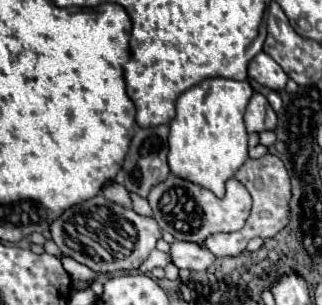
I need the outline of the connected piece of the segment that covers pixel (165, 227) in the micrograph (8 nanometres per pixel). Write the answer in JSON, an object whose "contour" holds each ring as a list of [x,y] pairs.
{"contour":[[[168,175],[166,181],[158,183],[150,191],[148,203],[150,203],[150,207],[154,211],[154,219],[162,231],[168,231],[176,241],[204,245],[206,237],[214,235],[214,233],[220,233],[220,231],[230,233],[230,231],[242,229],[248,219],[248,213],[250,213],[252,197],[250,197],[248,189],[234,177],[228,179],[228,183],[226,183],[226,197],[218,199],[218,197],[214,197],[214,193],[210,193],[208,189],[202,189],[200,185],[194,185],[190,181],[182,181],[180,177]]]}

